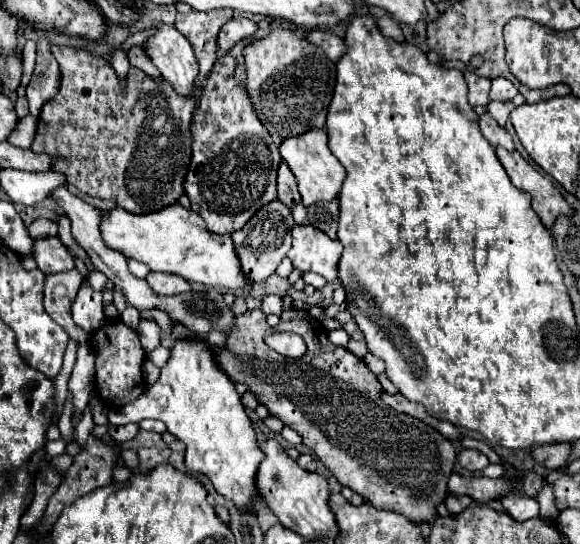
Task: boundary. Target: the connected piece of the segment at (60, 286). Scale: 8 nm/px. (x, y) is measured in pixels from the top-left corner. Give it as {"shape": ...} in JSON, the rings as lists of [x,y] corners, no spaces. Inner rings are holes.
{"shape":[[[77,269],[47,275],[47,281],[45,281],[45,311],[69,333],[69,337],[77,345],[89,341],[89,333],[77,327],[71,319],[71,305],[77,297],[81,281],[83,281],[83,275]]]}

